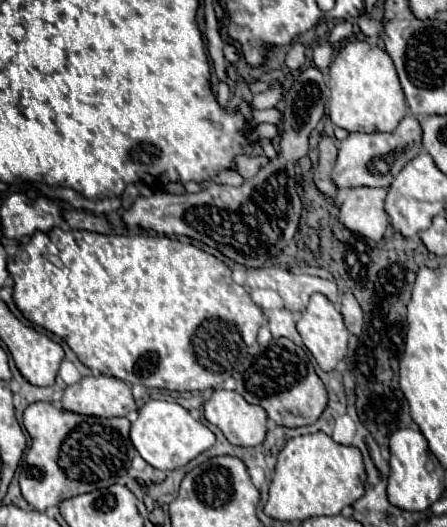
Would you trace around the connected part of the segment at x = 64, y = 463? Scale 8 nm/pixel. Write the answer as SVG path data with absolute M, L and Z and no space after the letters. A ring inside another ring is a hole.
M37 401L25 409L23 423L33 443L23 457L19 485L25 501L37 511L45 511L47 507L59 505L69 497L105 489L117 483L137 455L129 439L131 423L127 417L105 419L79 415L57 409L53 403Z

